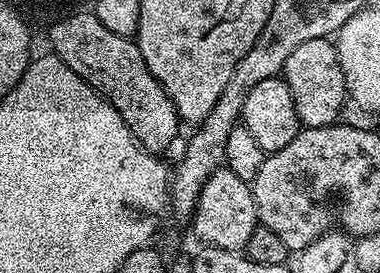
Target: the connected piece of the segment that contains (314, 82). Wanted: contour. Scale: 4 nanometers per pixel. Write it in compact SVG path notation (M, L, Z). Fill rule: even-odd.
M329 38L299 44L299 48L287 56L283 77L287 88L291 88L291 100L295 100L295 112L302 127L323 128L334 125L340 119L337 117L347 103L347 91L336 45Z

